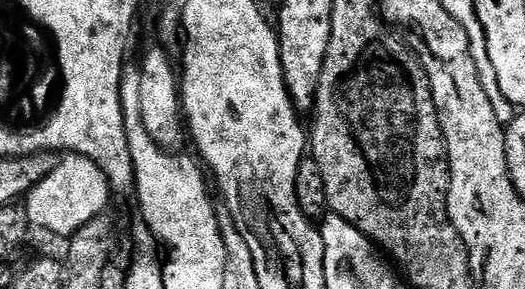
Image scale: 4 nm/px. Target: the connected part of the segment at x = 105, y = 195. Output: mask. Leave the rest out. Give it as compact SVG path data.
M66 156L45 180L25 195L24 205L31 227L38 229L39 226L50 234L71 236L92 221L95 215L103 213L110 198L112 199L110 183L91 158Z

